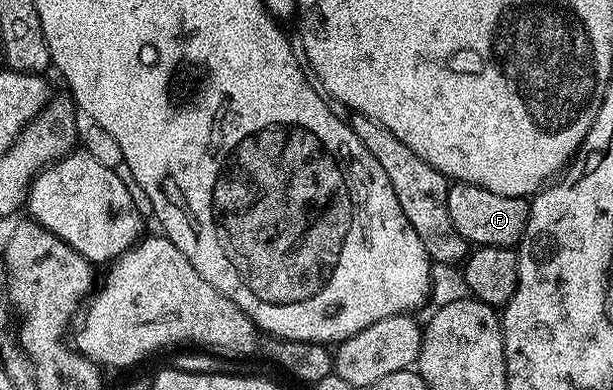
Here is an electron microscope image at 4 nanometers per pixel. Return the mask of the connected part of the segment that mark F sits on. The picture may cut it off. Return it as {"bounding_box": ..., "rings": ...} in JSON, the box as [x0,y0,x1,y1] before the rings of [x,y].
{"bounding_box":[448,182,529,248],"rings":[[[469,182],[452,184],[448,187],[450,220],[456,231],[476,248],[482,246],[515,247],[524,236],[529,209],[529,203],[525,199],[498,196],[498,192],[471,186]]]}

